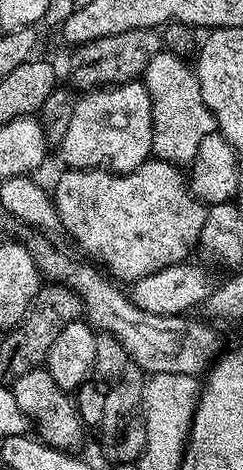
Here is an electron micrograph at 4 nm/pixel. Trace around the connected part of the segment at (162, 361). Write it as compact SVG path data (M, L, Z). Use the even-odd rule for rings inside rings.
M32 233L27 236L26 242L30 253L34 257L34 261L38 265L41 276L48 283L58 283L70 288L78 293L78 297L84 302L84 315L87 322L91 324L97 332L113 335L122 345L122 349L126 349L126 353L130 353L130 357L134 357L136 364L142 368L148 375L161 375L162 373L182 373L183 375L203 376L205 372L211 368L221 354L220 335L208 323L199 323L198 320L188 320L187 314L183 315L155 315L154 313L146 313L142 309L138 309L133 305L131 298L127 294L124 295L119 291L117 284L105 274L99 275L95 271L97 268L91 262L79 263L76 259L71 259L66 252L60 247L55 247L51 243L49 236L44 233Z

